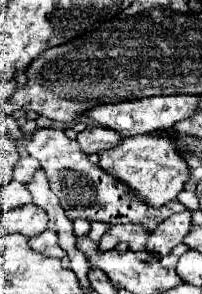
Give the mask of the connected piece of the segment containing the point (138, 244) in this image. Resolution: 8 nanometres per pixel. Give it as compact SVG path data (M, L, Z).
M127 224L127 226L111 226L109 234L105 234L101 238L99 248L103 248L107 252L107 250L113 250L119 242L127 242L129 244L129 250L141 252L141 250L145 250L147 236L149 236L149 230L143 230L143 228L133 226L133 224Z

